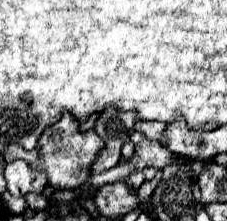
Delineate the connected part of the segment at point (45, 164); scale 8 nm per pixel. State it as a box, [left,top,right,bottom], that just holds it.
[37,114,103,190]

